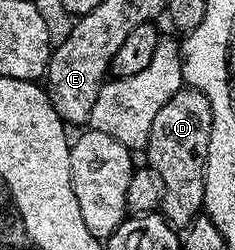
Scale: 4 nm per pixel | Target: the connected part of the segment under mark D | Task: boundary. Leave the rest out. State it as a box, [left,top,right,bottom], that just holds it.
[143,86,213,229]

